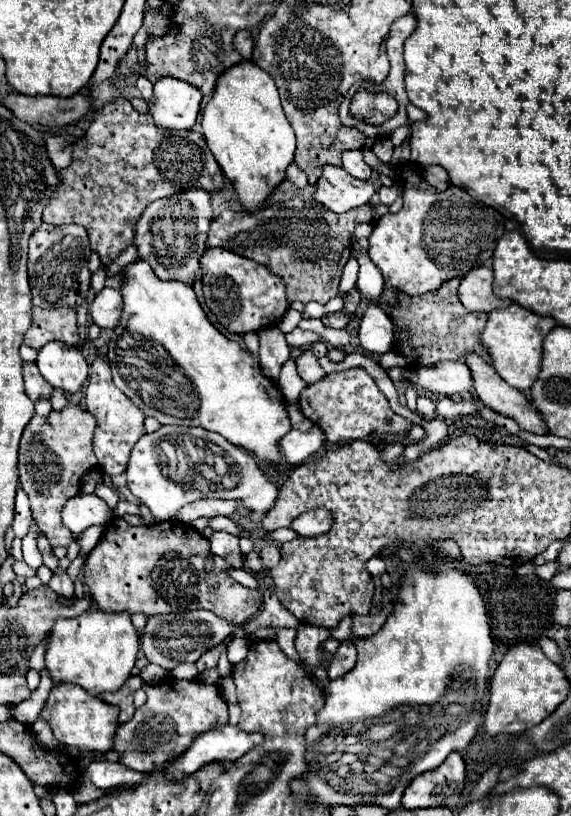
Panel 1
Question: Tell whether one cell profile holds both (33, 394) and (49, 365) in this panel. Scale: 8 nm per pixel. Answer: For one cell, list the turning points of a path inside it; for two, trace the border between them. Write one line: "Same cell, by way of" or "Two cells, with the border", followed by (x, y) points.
Two cells, with the border (35, 362), (36, 366), (38, 366), (39, 368), (40, 374), (42, 374), (42, 376), (55, 389)

